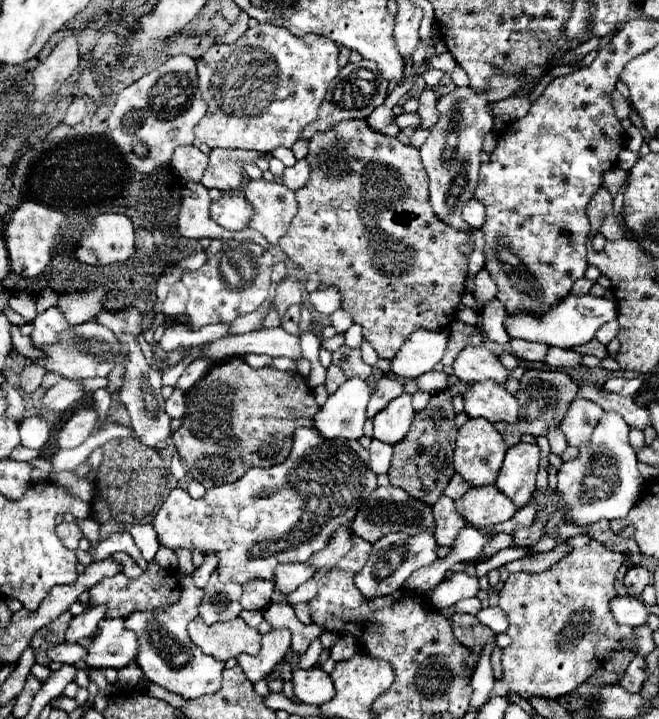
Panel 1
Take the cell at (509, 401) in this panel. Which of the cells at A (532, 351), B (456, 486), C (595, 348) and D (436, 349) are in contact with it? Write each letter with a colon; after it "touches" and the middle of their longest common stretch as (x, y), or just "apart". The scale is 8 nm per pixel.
A: apart
B: apart
C: apart
D: apart

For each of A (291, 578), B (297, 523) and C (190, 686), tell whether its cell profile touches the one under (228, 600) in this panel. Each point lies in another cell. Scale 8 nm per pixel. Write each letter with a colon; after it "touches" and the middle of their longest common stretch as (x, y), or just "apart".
A: apart
B: touches (228, 581)
C: touches (200, 603)

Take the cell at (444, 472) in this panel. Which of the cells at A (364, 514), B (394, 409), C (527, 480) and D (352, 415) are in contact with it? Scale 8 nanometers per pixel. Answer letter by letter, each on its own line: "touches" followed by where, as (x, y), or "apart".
A: touches (411, 495)
B: touches (407, 431)
C: apart
D: apart

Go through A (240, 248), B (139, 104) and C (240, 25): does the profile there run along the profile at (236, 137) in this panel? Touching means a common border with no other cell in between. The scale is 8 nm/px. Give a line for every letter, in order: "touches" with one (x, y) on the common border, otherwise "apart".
A: apart
B: touches (197, 84)
C: touches (235, 40)

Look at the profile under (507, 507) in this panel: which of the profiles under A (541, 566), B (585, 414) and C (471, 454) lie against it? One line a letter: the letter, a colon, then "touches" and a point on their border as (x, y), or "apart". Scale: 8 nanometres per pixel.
A: apart
B: apart
C: touches (483, 485)

